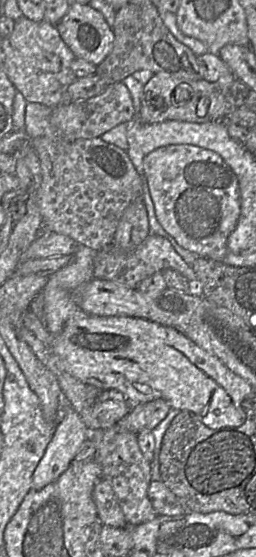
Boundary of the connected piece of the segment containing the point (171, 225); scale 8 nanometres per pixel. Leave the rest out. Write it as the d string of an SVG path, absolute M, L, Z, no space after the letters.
M188 144L163 146L143 158L143 176L148 185L155 216L161 227L182 248L200 258L223 262L227 239L240 215L238 179L232 169L215 152Z

